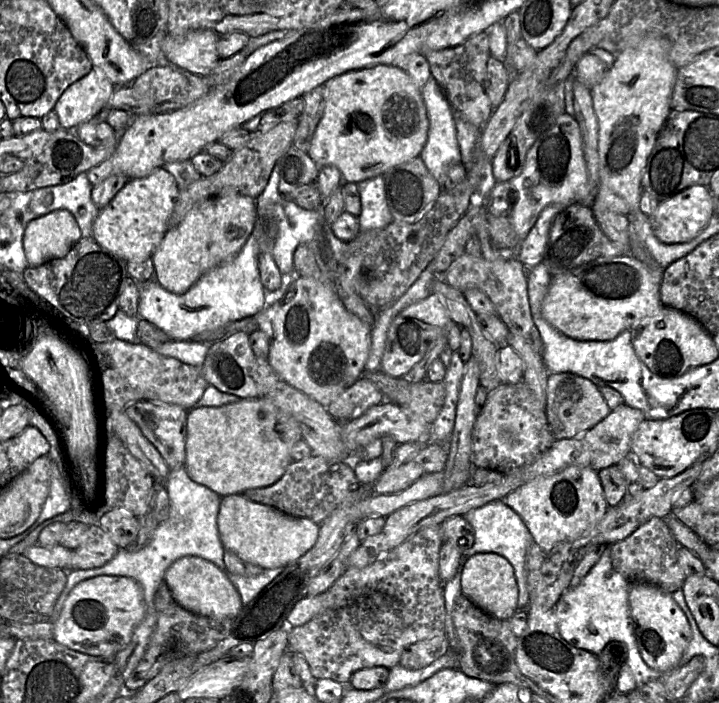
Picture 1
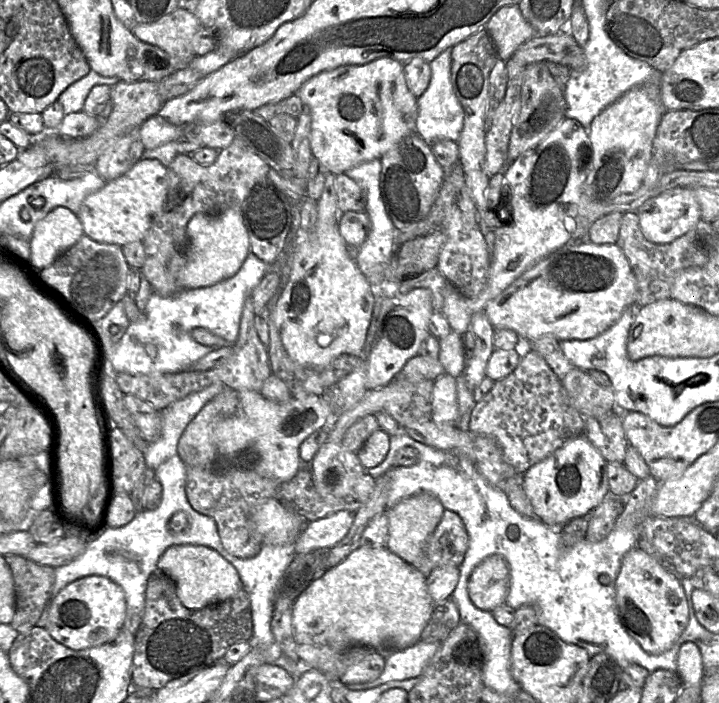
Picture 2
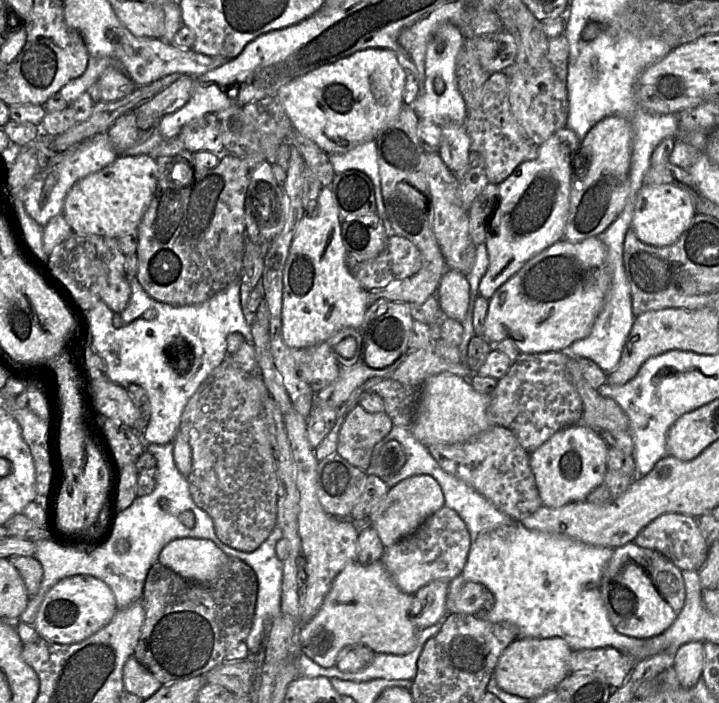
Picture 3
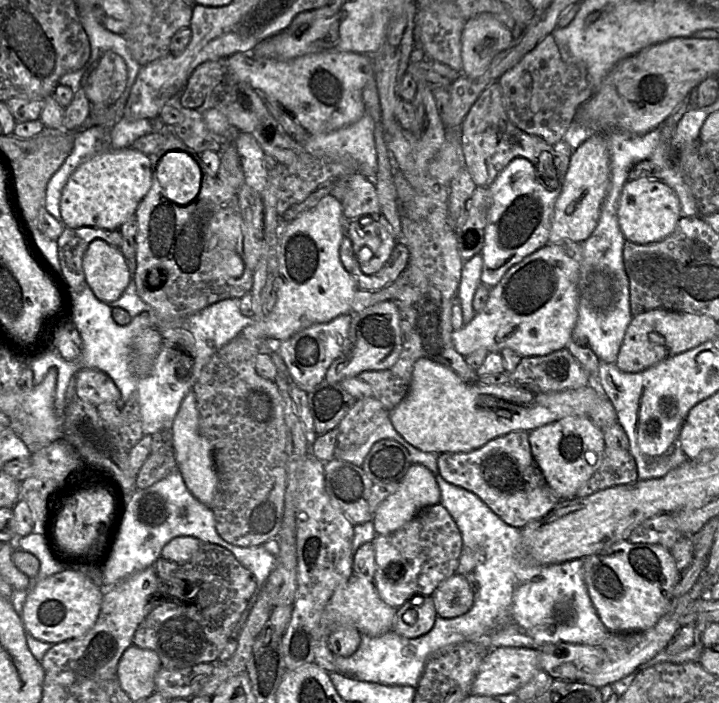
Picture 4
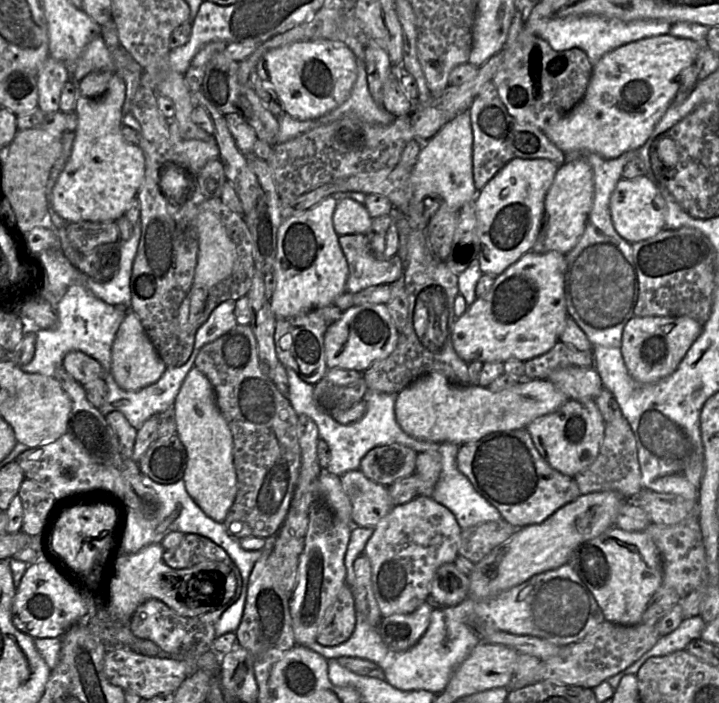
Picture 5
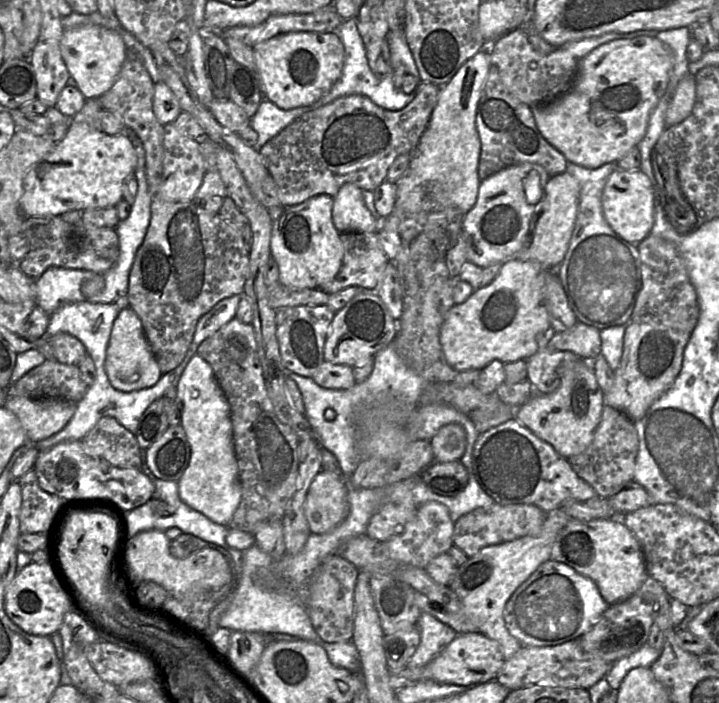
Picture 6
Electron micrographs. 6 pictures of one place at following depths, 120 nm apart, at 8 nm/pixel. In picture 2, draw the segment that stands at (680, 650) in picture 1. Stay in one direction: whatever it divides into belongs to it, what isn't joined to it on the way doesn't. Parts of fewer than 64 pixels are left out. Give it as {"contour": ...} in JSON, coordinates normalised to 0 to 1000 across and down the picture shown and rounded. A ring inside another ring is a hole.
{"contour":[[[886,777],[865,795],[855,842],[855,866],[864,889],[903,930],[929,925],[957,886],[955,855],[946,821]]]}

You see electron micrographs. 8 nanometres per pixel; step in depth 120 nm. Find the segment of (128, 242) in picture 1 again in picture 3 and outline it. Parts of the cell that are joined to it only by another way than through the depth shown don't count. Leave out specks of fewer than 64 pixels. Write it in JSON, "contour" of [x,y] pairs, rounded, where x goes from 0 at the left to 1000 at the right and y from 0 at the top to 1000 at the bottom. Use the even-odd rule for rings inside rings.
{"contour":[[[167,220],[157,232],[108,257],[95,273],[88,306],[102,331],[166,339],[193,323],[220,259],[220,235],[211,220]]]}

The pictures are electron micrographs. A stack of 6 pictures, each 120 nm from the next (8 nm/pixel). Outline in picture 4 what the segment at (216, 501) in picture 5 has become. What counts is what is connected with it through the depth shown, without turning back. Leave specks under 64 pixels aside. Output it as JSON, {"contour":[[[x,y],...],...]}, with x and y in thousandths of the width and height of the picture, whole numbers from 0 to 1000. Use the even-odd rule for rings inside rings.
{"contour":[[[268,555],[257,563],[252,573],[239,606],[239,616],[246,667],[267,704],[292,723],[292,717],[299,706],[302,673],[292,629],[277,613],[277,586]]]}

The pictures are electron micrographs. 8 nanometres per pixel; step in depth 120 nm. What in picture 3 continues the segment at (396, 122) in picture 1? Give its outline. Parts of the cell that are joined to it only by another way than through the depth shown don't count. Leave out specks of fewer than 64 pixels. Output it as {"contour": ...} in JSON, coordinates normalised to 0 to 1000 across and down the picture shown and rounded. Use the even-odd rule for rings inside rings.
{"contour":[[[513,68],[414,110],[395,121],[384,138],[389,141],[410,185],[435,199],[455,219],[477,218],[503,203],[522,199],[535,178],[552,169],[562,151],[565,104],[547,73]]]}

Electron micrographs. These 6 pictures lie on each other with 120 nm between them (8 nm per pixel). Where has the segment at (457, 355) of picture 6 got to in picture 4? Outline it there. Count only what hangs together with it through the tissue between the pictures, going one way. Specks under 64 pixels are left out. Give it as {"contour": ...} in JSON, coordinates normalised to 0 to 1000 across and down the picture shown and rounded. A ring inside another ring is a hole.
{"contour":[[[784,343],[759,350],[713,377],[682,411],[673,440],[638,469],[629,472],[633,498],[650,508],[665,496],[715,498],[725,508],[755,506],[789,495],[804,454],[803,400],[809,346]]]}

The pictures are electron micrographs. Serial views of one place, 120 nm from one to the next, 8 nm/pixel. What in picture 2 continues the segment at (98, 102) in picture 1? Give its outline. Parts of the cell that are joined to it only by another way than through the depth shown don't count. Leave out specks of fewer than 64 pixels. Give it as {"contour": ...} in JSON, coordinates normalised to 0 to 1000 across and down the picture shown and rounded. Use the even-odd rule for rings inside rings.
{"contour":[[[127,98],[120,108],[92,125],[82,137],[81,144],[86,148],[90,164],[113,159],[122,134],[132,122],[149,121],[156,124],[166,115],[167,112],[163,110],[142,108]]]}

